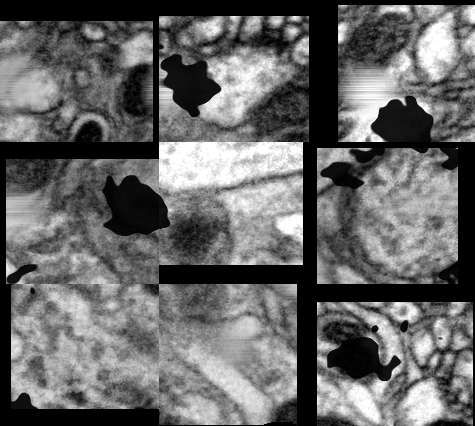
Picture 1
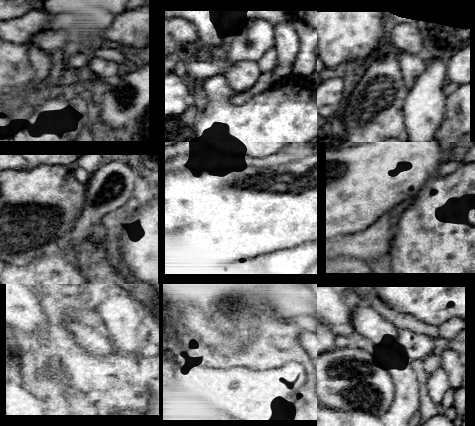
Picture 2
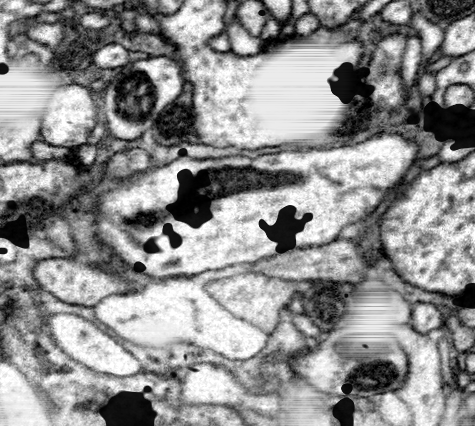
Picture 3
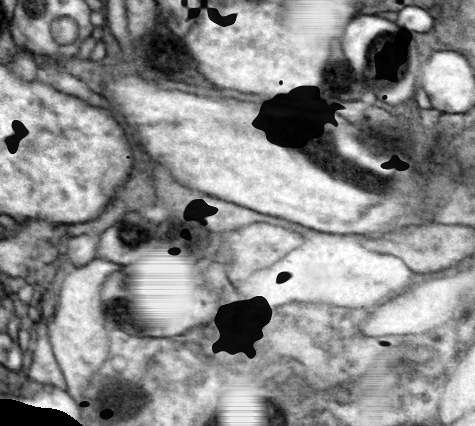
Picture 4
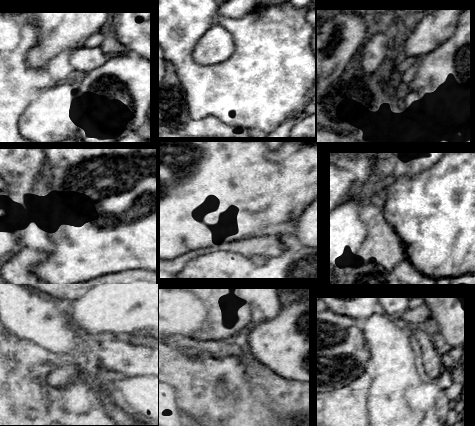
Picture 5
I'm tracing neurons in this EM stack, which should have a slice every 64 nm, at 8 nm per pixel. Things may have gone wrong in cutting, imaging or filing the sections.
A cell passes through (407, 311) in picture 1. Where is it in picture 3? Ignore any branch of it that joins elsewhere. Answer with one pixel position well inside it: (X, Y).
(426, 318)

